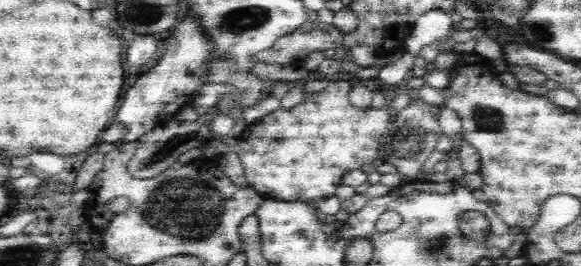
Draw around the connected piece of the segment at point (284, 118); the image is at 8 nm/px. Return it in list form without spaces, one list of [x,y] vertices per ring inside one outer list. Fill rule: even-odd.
[[[334,81],[330,82],[329,87],[319,94],[307,97],[297,104],[295,107],[287,109],[276,109],[268,116],[261,118],[259,121],[252,125],[246,125],[244,131],[237,137],[239,140],[237,144],[231,148],[233,152],[237,154],[243,167],[243,175],[245,175],[245,181],[247,186],[252,190],[255,190],[259,195],[263,196],[265,200],[272,199],[282,202],[296,202],[300,201],[303,203],[310,203],[313,200],[319,200],[320,198],[327,198],[327,196],[334,196],[336,188],[341,183],[341,177],[347,170],[360,169],[363,164],[376,164],[378,162],[378,152],[380,151],[381,138],[388,132],[392,126],[394,110],[388,106],[380,108],[373,108],[369,106],[367,108],[357,108],[351,105],[348,100],[348,93],[350,92],[351,86],[349,82]]]

